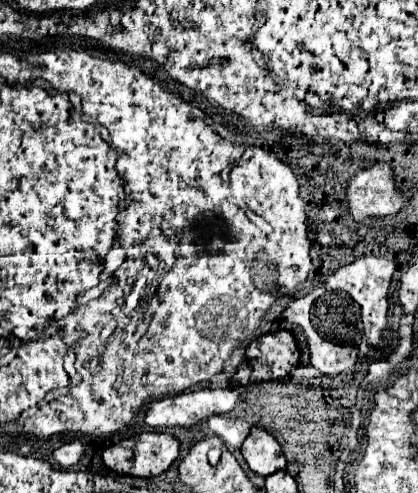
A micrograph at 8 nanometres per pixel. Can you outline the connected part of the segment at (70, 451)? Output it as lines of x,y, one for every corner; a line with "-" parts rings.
78,440
62,444
58,450
54,450
54,460
58,462
60,468
72,468
82,460
82,456
84,456
84,446

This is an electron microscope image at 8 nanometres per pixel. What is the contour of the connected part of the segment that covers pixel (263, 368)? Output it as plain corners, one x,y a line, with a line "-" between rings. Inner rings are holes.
278,330
252,340
246,348
246,364
234,374
236,382
266,382
284,378
298,366
300,352
288,330

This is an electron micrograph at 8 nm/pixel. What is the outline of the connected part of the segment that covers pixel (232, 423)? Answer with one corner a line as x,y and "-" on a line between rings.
220,414
210,416
206,420
208,428
228,446
228,448
240,448
244,438
250,432
250,424
240,418
224,418

